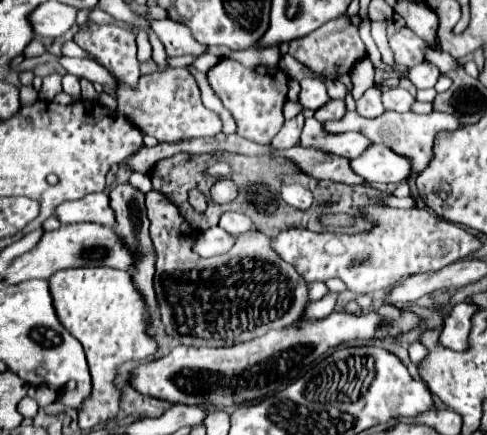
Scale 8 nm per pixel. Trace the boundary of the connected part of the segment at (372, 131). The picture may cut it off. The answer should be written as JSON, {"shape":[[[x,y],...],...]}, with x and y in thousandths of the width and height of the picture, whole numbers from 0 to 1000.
{"shape":[[[713,255],[708,269],[700,278],[680,278],[680,283],[667,283],[663,287],[671,301],[684,301],[684,306],[708,306],[708,301],[737,301],[745,306],[749,315],[758,315],[766,329],[782,329],[782,333],[795,333],[807,352],[819,352],[828,361],[836,361],[844,370],[844,398],[836,407],[836,421],[848,416],[852,402],[860,402],[869,389],[873,389],[873,375],[881,375],[885,366],[885,333],[889,333],[889,320],[893,310],[906,301],[906,297],[938,297],[943,283],[934,269],[922,269],[918,260],[877,260],[877,264],[852,264],[852,260],[811,260],[811,255],[795,255],[786,260],[782,269],[770,269],[770,274],[749,274],[741,269],[737,260],[729,255]]]}

